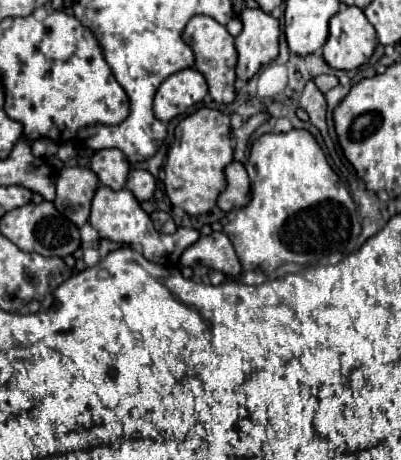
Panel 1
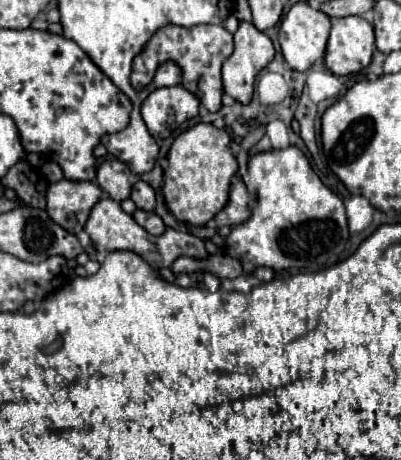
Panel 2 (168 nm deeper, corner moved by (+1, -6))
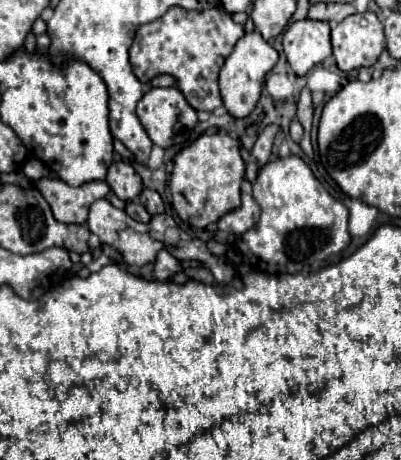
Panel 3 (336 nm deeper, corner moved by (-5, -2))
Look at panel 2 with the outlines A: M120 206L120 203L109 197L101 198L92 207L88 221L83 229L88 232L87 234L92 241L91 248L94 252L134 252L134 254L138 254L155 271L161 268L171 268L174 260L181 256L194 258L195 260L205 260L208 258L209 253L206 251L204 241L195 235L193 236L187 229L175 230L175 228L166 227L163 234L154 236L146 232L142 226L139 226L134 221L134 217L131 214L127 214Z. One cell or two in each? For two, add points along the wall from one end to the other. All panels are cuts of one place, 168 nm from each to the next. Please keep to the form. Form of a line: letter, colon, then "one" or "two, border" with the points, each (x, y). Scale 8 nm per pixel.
A: one

